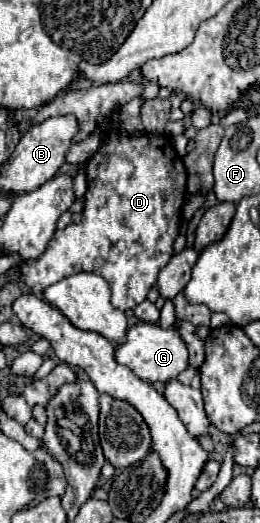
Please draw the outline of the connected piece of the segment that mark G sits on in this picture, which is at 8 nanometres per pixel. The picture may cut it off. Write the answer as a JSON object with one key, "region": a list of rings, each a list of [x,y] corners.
{"region":[[[135,323],[127,331],[127,341],[115,349],[115,359],[121,365],[127,365],[139,379],[155,383],[175,379],[181,371],[189,367],[187,363],[187,345],[181,335],[173,329],[163,329],[157,323]]]}

